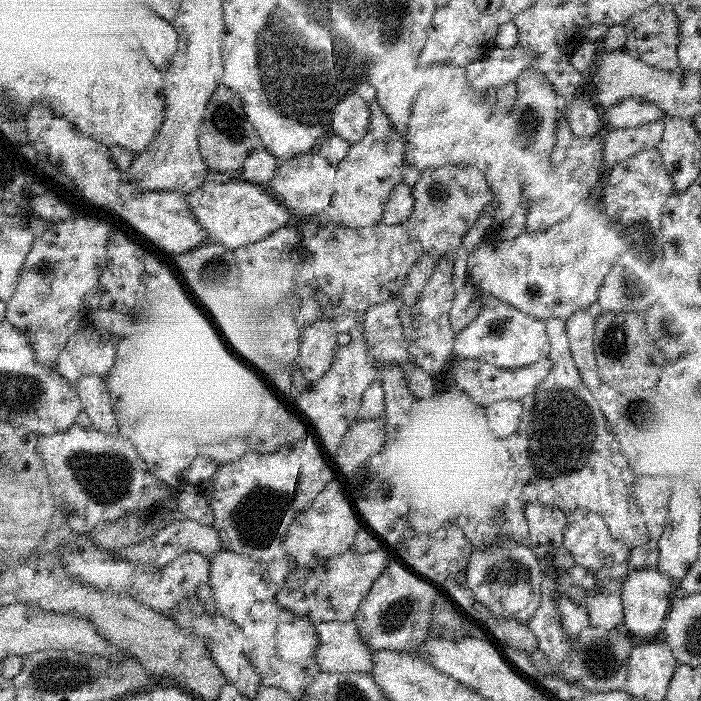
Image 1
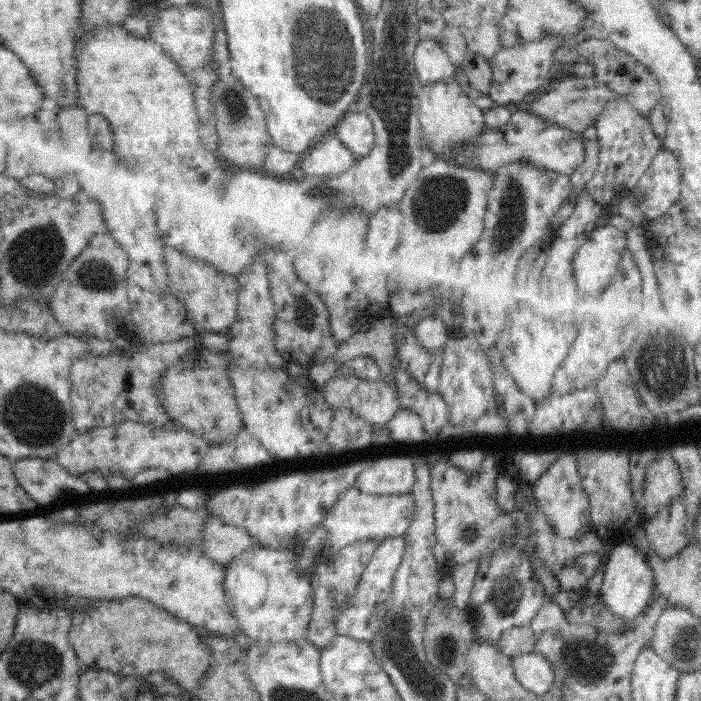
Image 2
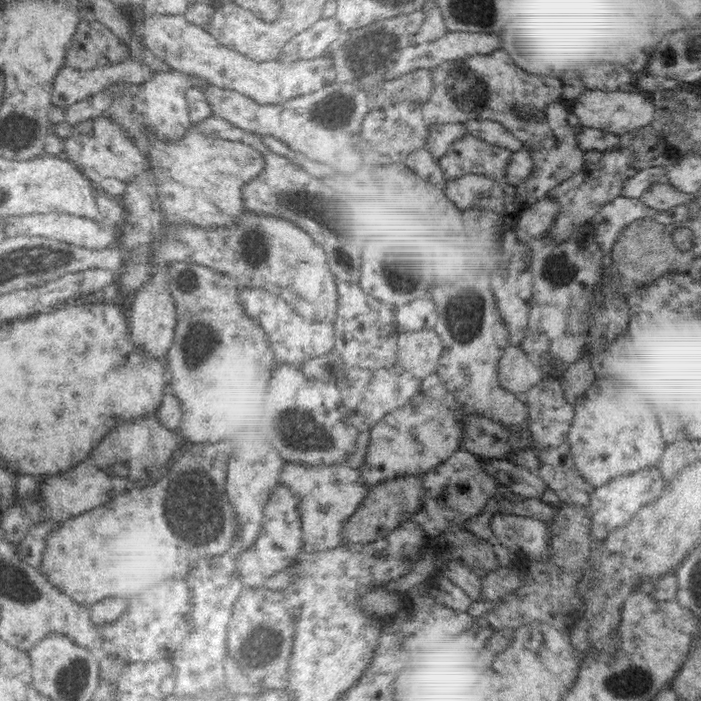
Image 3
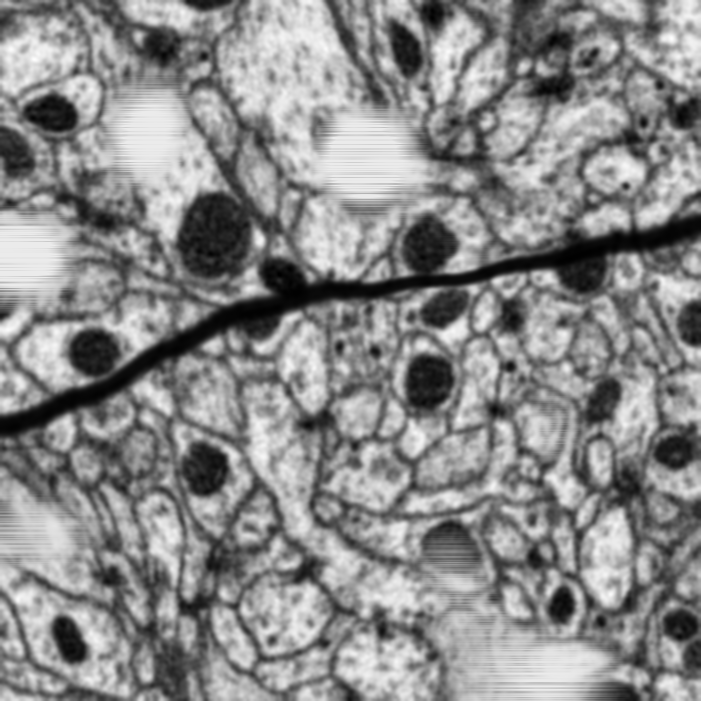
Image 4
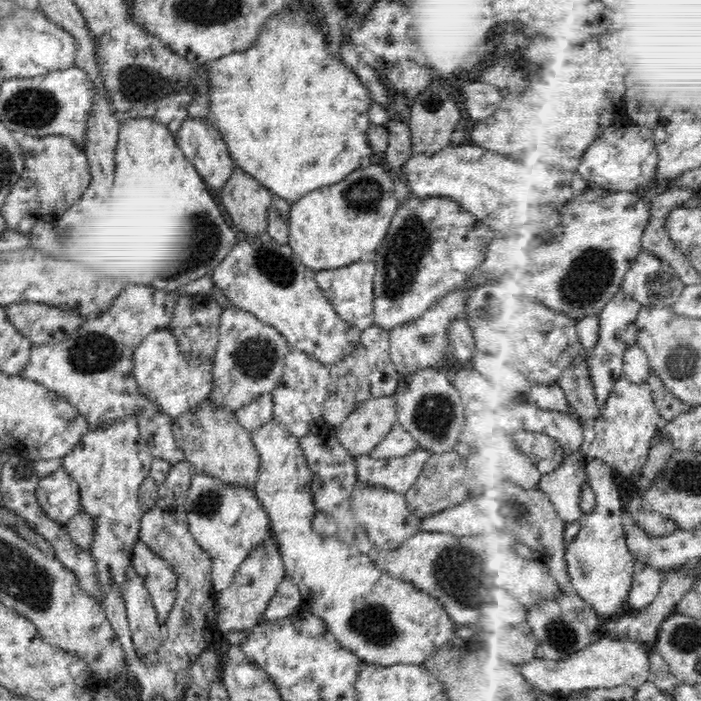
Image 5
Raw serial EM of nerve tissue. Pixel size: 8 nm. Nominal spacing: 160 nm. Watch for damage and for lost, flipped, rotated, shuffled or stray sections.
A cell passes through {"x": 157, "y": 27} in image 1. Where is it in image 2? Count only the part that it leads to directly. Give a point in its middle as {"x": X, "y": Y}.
{"x": 185, "y": 29}

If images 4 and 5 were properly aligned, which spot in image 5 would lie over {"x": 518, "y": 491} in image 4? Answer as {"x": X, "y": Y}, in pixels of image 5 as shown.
{"x": 515, "y": 502}

